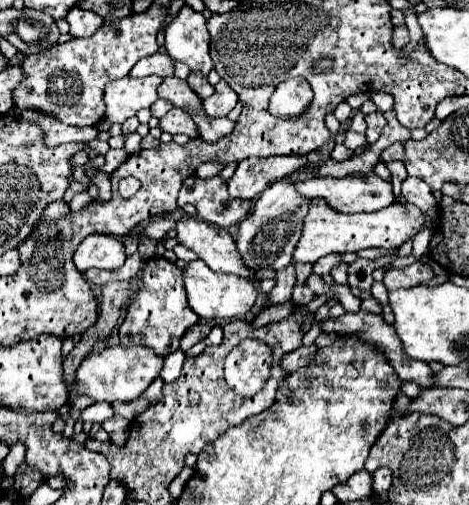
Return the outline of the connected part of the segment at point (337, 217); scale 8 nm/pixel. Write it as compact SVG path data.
M318 198L310 200L310 210L304 218L302 236L294 250L294 262L316 262L332 252L358 252L362 248L396 248L412 238L428 220L412 204L392 204L378 212L362 214L336 214L330 206L324 206Z

